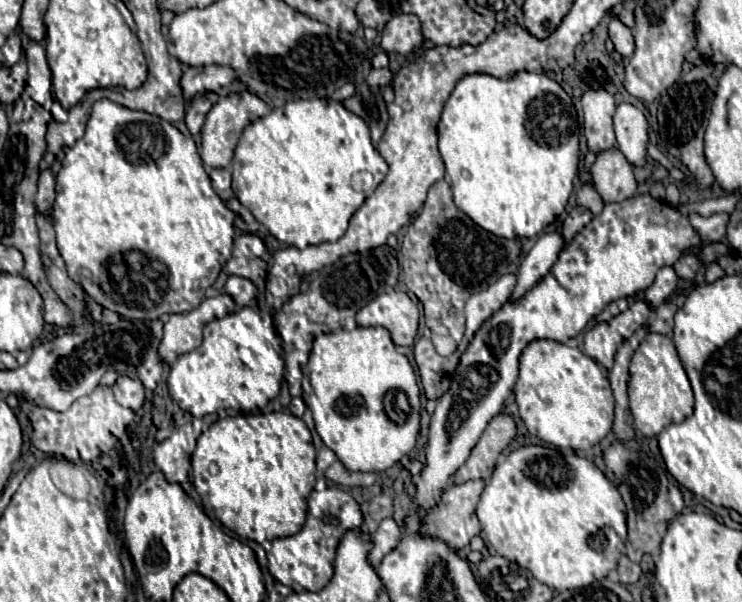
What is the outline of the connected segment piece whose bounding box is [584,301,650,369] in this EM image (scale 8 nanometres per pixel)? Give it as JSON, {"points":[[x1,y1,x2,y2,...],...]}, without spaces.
{"points":[[644,301,632,303,624,313,616,315,608,323,598,323,584,335,584,353,598,361,602,367,612,369,614,353,628,339,636,327,648,325,650,307]]}

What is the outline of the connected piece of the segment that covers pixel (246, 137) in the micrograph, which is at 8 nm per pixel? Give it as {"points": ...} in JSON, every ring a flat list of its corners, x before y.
{"points":[[304,99,304,101,292,101,292,103,286,103,284,107,272,109,272,113,268,113,266,117,256,119,252,125,248,125,248,129,244,129,244,133,242,133,242,137,240,137,238,145,236,145,236,151,234,151,234,159,232,159,232,191,238,197,238,201,244,207,250,209,250,213,256,217,256,221,262,223,280,243,304,249,308,245,318,245,318,243,326,243,326,241,338,241,346,233,350,217,354,215,354,211,366,199,364,193,354,191,352,185,350,185,350,177,354,173,358,173,358,171,370,171,374,175,374,181,382,181,384,175,388,173,386,161,382,159,382,155,374,149,374,145,370,141,370,129,368,129,368,125,360,117,356,117,352,111,344,109,344,105,338,103,338,101,334,101,334,99]]}

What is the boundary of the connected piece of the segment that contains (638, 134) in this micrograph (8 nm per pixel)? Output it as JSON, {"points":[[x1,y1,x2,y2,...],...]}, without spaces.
{"points":[[620,103,614,113,614,131,618,149,632,165,644,165,648,145,648,121,640,109]]}

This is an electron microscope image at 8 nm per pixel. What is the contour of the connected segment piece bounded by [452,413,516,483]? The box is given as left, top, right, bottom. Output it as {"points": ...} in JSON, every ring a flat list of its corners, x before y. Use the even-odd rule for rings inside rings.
{"points":[[504,413,496,415,488,423,488,427,482,433,482,437,478,439,478,443,474,445,466,463,454,473,454,477,452,477,454,483,464,483,470,479,488,481,500,453,508,447,508,443,514,439,514,435,516,435,516,425,514,425,512,417,504,415]]}

